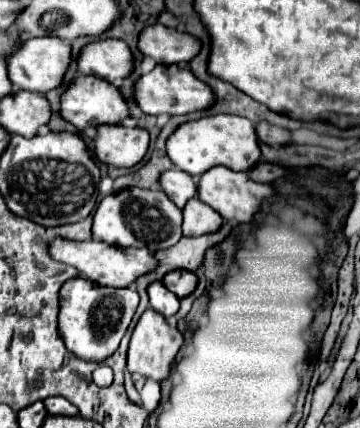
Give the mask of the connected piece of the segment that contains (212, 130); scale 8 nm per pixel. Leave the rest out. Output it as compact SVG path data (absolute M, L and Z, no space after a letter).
M233 114L203 116L199 120L179 124L167 140L167 156L175 168L185 170L191 176L199 176L217 164L223 164L231 170L249 170L249 166L261 158L255 124Z

